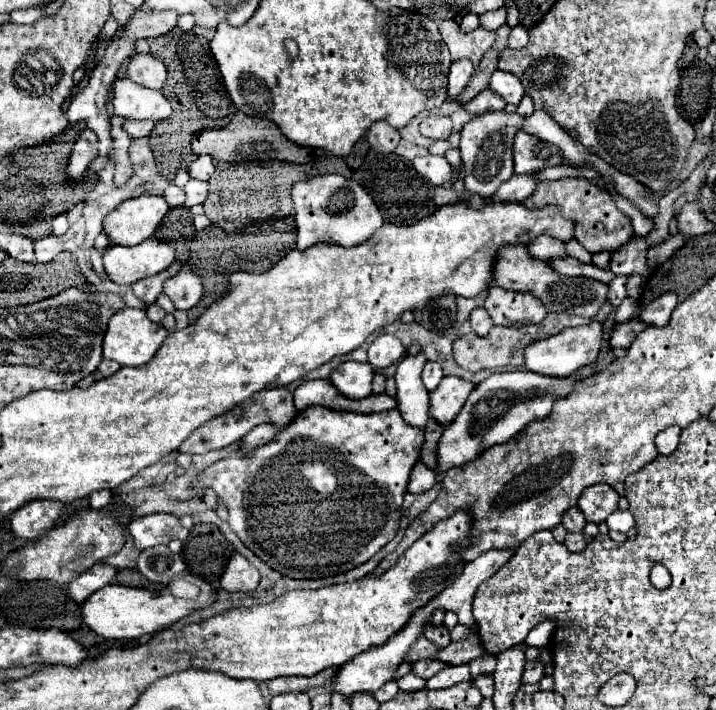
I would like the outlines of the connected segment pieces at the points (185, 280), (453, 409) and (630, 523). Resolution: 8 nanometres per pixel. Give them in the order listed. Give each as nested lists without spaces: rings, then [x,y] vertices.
[[[180,270],[178,274],[164,280],[162,290],[176,306],[176,310],[190,310],[202,298],[202,282],[200,276],[192,270]]]
[[[444,376],[440,386],[434,392],[430,392],[430,416],[440,424],[448,426],[454,420],[454,416],[458,416],[462,404],[466,402],[472,390],[474,384],[458,376]]]
[[[616,510],[614,514],[610,514],[610,516],[606,518],[606,524],[608,524],[610,530],[628,532],[628,530],[634,528],[634,518],[630,516],[628,510],[624,510],[624,512],[622,512],[622,510]]]

